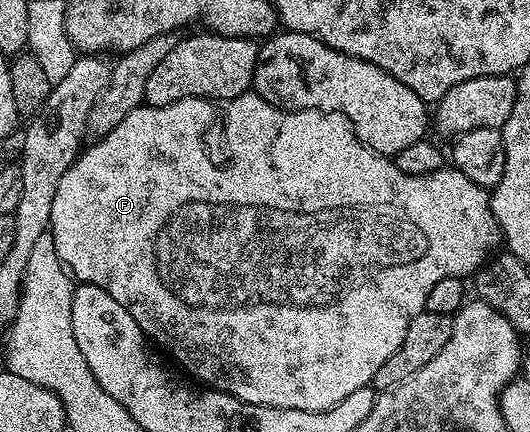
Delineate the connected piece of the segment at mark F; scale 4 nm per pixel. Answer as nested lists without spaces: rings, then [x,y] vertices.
[[[252,91],[230,101],[184,97],[170,105],[146,104],[131,111],[119,127],[92,144],[89,150],[78,153],[77,160],[59,179],[51,202],[49,233],[59,259],[80,284],[103,287],[107,295],[123,303],[146,338],[158,350],[166,349],[191,376],[201,380],[198,382],[202,386],[223,391],[243,403],[295,411],[327,411],[347,399],[351,391],[366,388],[375,371],[399,351],[411,319],[425,312],[431,287],[439,279],[465,279],[468,273],[476,274],[486,264],[489,249],[498,248],[501,237],[491,211],[490,190],[471,183],[463,171],[442,167],[426,177],[407,175],[399,171],[396,160],[363,144],[342,113],[279,109]]]

